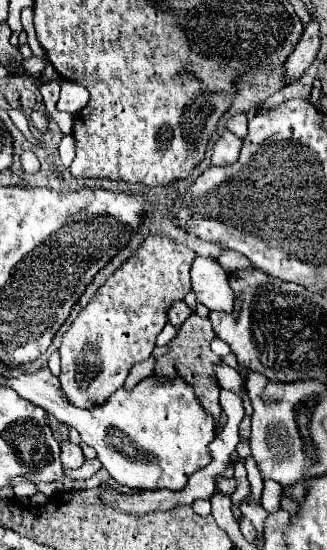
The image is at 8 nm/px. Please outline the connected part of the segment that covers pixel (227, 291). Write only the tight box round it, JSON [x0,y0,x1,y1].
[190,257,236,313]

